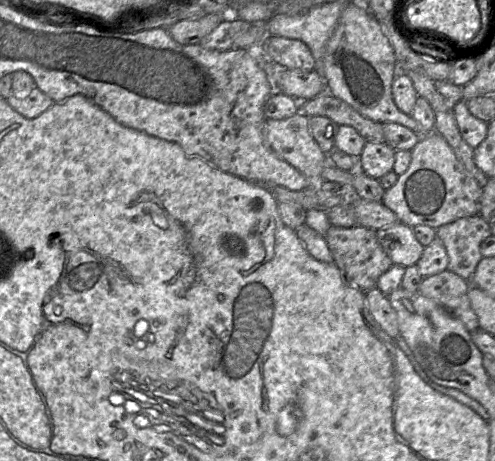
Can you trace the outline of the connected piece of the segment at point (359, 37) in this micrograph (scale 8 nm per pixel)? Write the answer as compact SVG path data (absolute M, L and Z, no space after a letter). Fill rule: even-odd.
M352 2L342 12L336 28L326 44L324 80L326 91L346 102L362 116L378 123L399 123L419 135L420 126L394 103L392 82L396 77L393 48L379 21L362 5Z

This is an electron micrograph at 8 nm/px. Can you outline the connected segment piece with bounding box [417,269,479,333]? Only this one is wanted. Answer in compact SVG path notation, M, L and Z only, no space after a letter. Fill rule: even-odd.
M446 269L422 278L417 291L458 318L471 333L479 329L479 321L470 305L468 288L468 280Z

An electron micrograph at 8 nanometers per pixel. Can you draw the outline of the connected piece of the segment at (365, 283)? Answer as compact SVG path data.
M331 225L325 233L333 263L341 270L347 281L363 292L374 288L378 278L393 265L378 241L376 231L360 225L348 228Z

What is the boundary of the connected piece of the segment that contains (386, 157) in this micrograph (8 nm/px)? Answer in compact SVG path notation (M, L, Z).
M366 142L358 158L358 169L374 179L379 179L393 170L395 152L386 142Z

